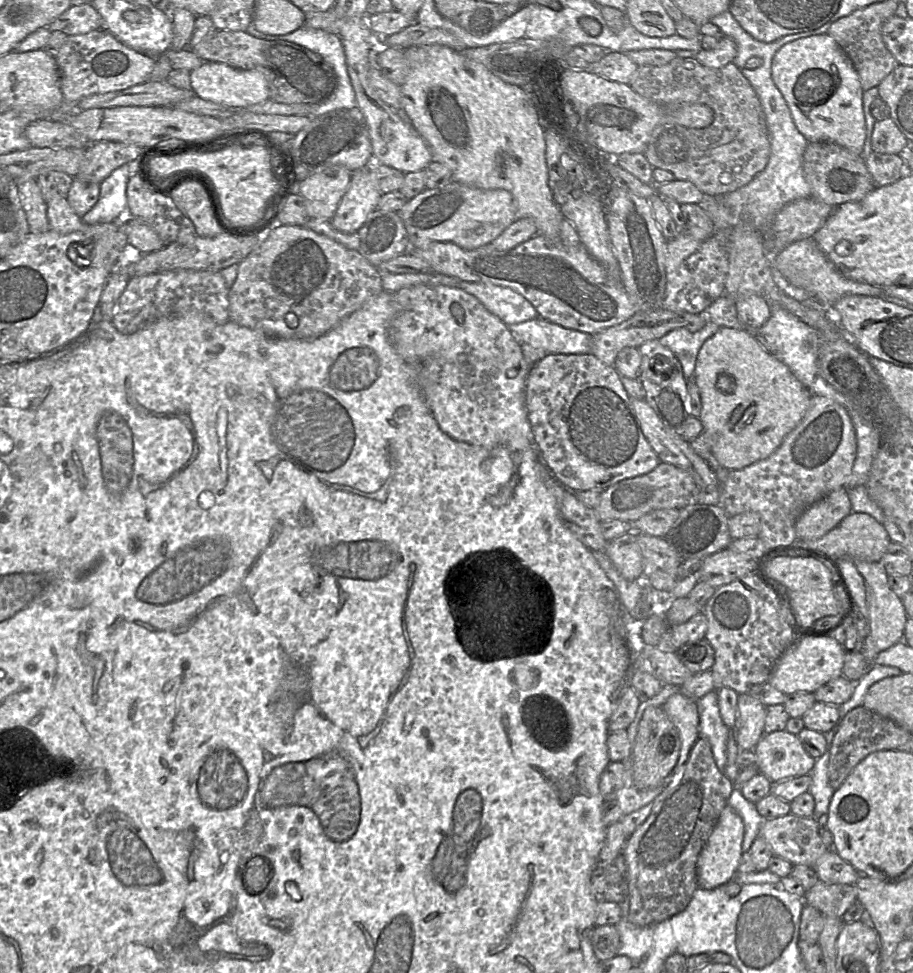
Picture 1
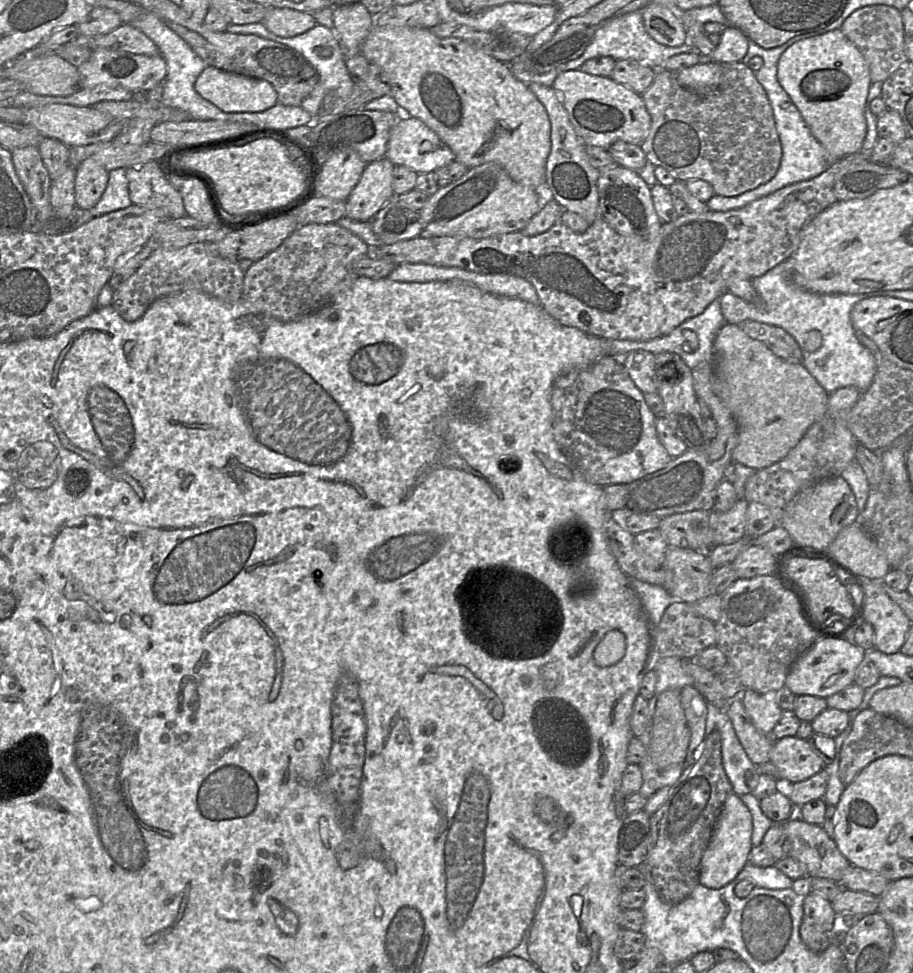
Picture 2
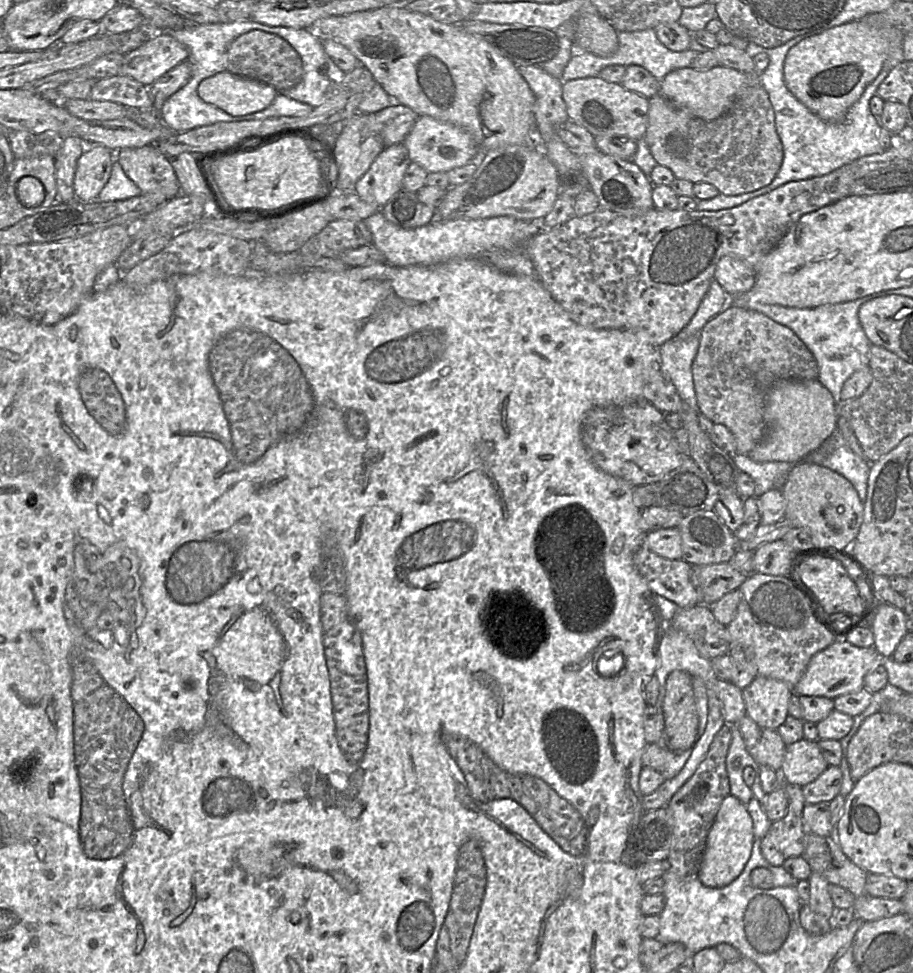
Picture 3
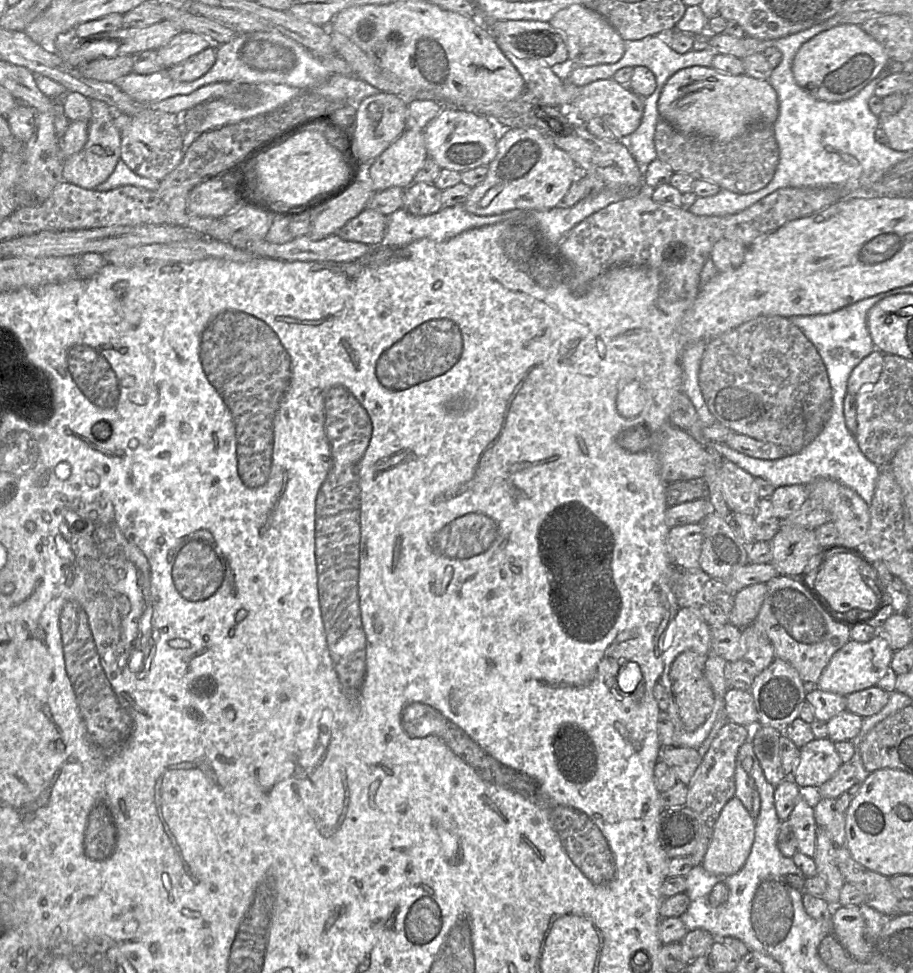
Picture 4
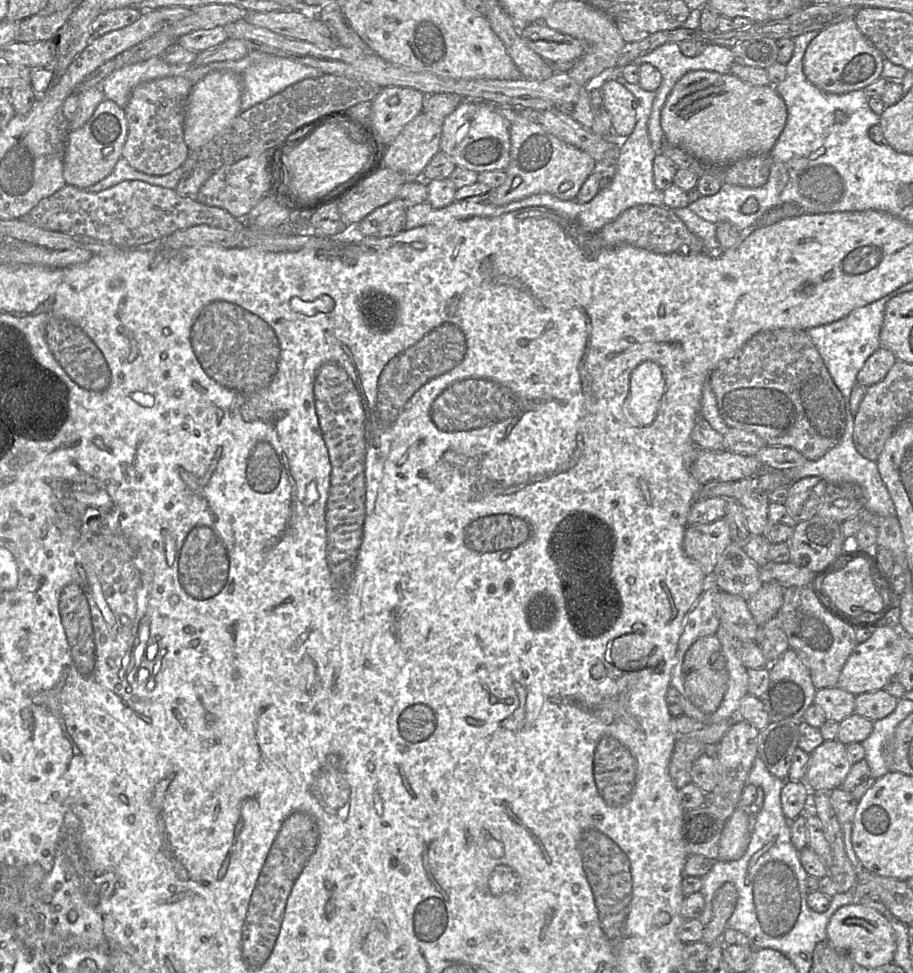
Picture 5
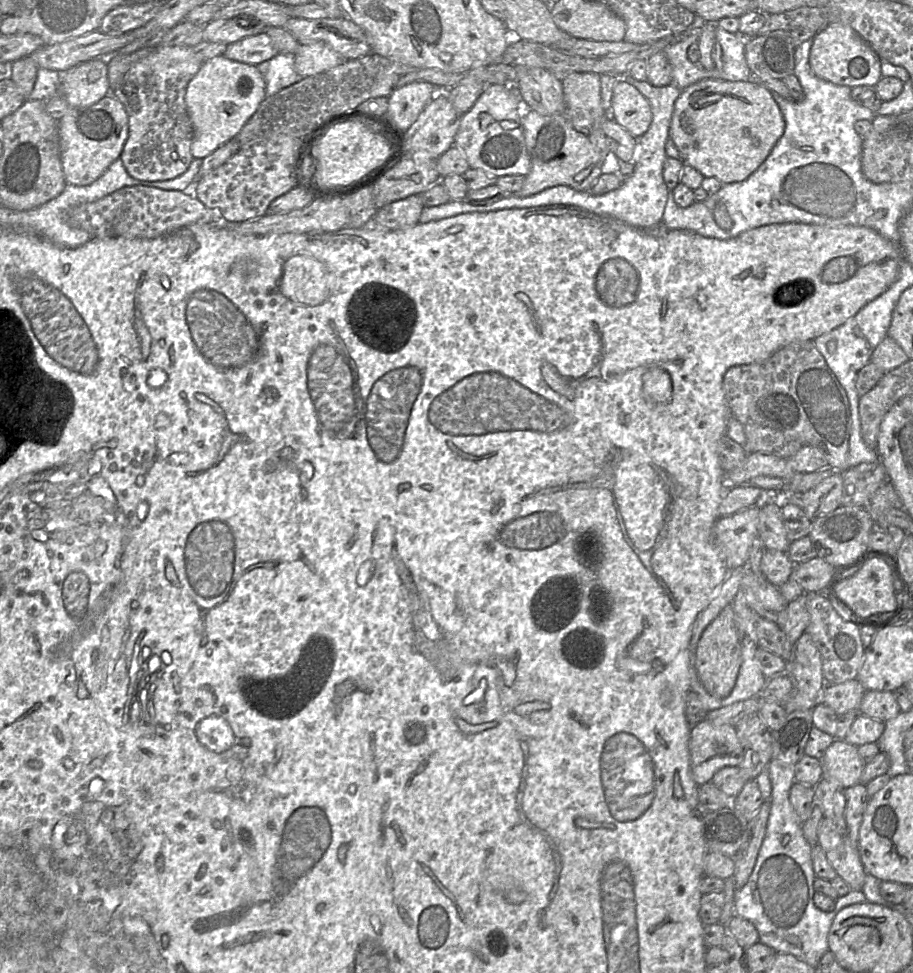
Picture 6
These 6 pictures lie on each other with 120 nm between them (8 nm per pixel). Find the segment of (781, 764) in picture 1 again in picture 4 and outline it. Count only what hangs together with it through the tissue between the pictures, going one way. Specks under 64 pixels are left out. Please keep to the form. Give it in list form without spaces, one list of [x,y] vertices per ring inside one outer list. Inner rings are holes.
[[[829,738],[815,739],[800,748],[799,760],[793,775],[788,776],[787,778],[793,778],[800,788],[819,787],[830,780],[837,773],[842,764],[843,762],[835,748],[835,742]]]

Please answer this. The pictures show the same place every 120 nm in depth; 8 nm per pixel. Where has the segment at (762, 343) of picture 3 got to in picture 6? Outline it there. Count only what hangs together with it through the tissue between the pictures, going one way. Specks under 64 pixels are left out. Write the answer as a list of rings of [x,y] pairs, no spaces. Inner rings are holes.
[[[813,341],[791,343],[763,361],[730,367],[723,377],[723,390],[730,415],[740,423],[769,427],[803,446],[819,448],[836,471],[850,468],[848,397]]]

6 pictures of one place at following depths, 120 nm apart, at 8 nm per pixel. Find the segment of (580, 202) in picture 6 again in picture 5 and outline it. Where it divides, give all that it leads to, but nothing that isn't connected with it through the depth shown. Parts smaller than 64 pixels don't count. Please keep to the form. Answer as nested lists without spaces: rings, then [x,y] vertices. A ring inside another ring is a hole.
[[[618,77],[617,81],[628,89],[639,100],[637,123],[633,132],[619,143],[618,161],[616,172],[608,185],[602,187],[597,195],[589,202],[580,203],[576,200],[561,200],[549,193],[540,193],[528,196],[521,200],[511,202],[504,206],[493,205],[492,209],[507,208],[508,212],[529,207],[545,207],[572,220],[577,221],[584,231],[595,233],[606,224],[615,220],[623,211],[633,206],[650,204],[663,206],[663,193],[660,191],[653,178],[653,161],[657,155],[651,145],[648,134],[648,120],[651,114],[653,100],[656,92],[646,91],[638,84],[627,82]]]

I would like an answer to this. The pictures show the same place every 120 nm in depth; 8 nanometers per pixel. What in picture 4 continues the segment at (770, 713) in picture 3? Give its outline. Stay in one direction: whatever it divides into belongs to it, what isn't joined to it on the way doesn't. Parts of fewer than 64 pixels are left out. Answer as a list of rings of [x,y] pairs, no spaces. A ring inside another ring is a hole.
[[[776,658],[769,667],[755,678],[749,692],[752,694],[758,712],[759,725],[771,726],[781,731],[800,718],[800,710],[809,686],[802,680],[799,672],[788,662]]]

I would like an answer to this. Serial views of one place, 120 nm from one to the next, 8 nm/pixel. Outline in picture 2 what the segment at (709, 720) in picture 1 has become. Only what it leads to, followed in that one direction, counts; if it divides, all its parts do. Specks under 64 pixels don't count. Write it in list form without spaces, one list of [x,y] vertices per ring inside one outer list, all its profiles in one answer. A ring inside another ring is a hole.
[[[719,709],[716,716],[716,728],[722,739],[722,763],[725,772],[737,795],[750,794],[752,790],[745,780],[748,770],[757,770],[740,743],[731,719],[725,709]]]

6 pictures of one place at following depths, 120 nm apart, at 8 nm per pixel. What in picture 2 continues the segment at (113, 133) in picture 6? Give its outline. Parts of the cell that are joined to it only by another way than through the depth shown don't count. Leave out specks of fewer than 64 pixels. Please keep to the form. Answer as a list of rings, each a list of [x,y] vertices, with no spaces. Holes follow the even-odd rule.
[[[85,160],[76,168],[75,203],[80,209],[91,209],[107,187],[109,171],[93,160]]]

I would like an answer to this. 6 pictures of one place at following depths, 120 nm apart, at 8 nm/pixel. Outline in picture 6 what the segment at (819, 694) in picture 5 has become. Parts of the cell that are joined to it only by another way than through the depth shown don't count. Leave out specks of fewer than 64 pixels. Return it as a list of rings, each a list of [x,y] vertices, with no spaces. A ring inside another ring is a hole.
[[[857,679],[841,684],[828,684],[821,694],[821,701],[841,715],[859,710],[866,691],[867,689]]]

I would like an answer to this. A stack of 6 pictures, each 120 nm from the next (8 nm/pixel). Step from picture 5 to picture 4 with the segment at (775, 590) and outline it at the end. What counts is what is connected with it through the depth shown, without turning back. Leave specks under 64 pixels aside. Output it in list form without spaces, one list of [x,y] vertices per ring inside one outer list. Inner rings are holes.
[[[764,583],[753,584],[736,592],[729,623],[738,628],[750,626],[759,613],[766,592]]]

